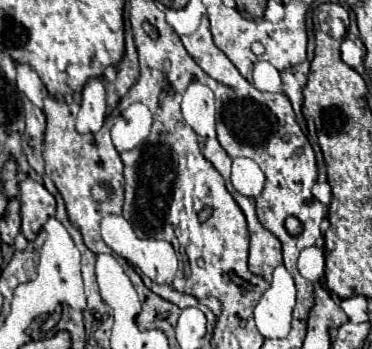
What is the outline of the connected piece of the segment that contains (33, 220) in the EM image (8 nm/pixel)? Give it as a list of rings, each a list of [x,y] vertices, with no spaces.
[[[25,178],[19,184],[19,202],[21,202],[21,232],[27,240],[35,240],[37,232],[43,228],[49,216],[55,214],[55,198],[47,188],[31,178]]]

